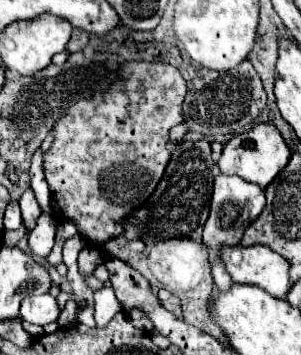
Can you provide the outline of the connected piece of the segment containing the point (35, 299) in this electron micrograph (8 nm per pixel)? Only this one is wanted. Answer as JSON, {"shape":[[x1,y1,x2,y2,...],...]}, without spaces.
{"shape":[[41,294,41,296,27,296,21,302,21,310,19,310,21,320,31,322,31,324,51,324,57,322,59,318,59,308,57,302,51,294]]}

